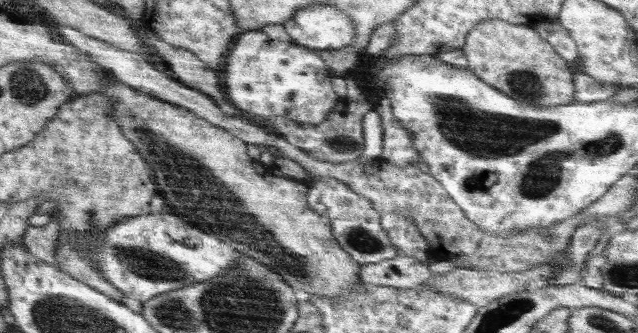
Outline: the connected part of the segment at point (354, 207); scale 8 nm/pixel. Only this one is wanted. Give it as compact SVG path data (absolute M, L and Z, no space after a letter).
M321 177L308 184L307 202L317 213L329 219L333 236L339 246L360 265L377 264L399 256L387 231L381 227L380 214L369 199L357 194L349 185L331 177Z

